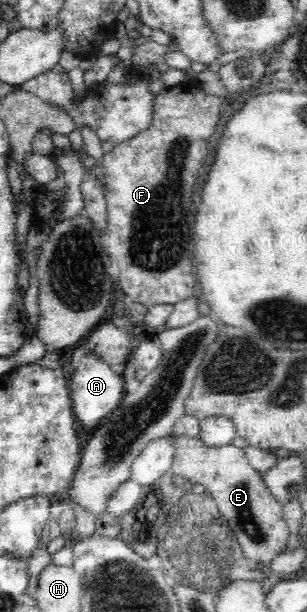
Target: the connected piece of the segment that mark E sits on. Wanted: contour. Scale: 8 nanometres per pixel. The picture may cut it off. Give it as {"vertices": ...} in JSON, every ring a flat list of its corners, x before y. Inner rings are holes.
{"vertices":[[186,435,171,437,175,457,170,472,190,483,204,485,205,495,212,497,213,504,217,504,218,514,227,521,245,557,264,565,272,564,272,560,285,549,290,530,284,519,283,504,265,486,264,474,250,464,247,449,233,444,206,446,199,438,191,439]]}

